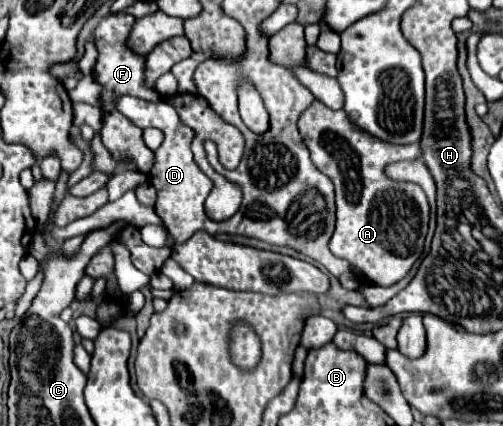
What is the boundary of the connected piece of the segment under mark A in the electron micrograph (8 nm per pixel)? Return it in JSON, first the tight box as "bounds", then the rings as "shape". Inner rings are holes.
{"bounds":[299,101,429,285],"shape":[[[313,101],[313,105],[299,117],[299,133],[309,147],[311,161],[315,167],[331,177],[335,191],[337,191],[337,227],[331,237],[331,251],[353,263],[365,277],[367,283],[377,283],[377,285],[393,285],[401,281],[413,263],[419,259],[423,253],[423,243],[427,235],[427,223],[429,223],[429,203],[423,193],[423,189],[417,183],[407,183],[407,181],[393,181],[385,175],[385,167],[395,161],[405,161],[405,159],[417,159],[421,157],[419,145],[393,145],[387,141],[381,141],[367,131],[359,129],[349,121],[349,117],[343,111],[333,111],[325,107],[321,101]]]}

